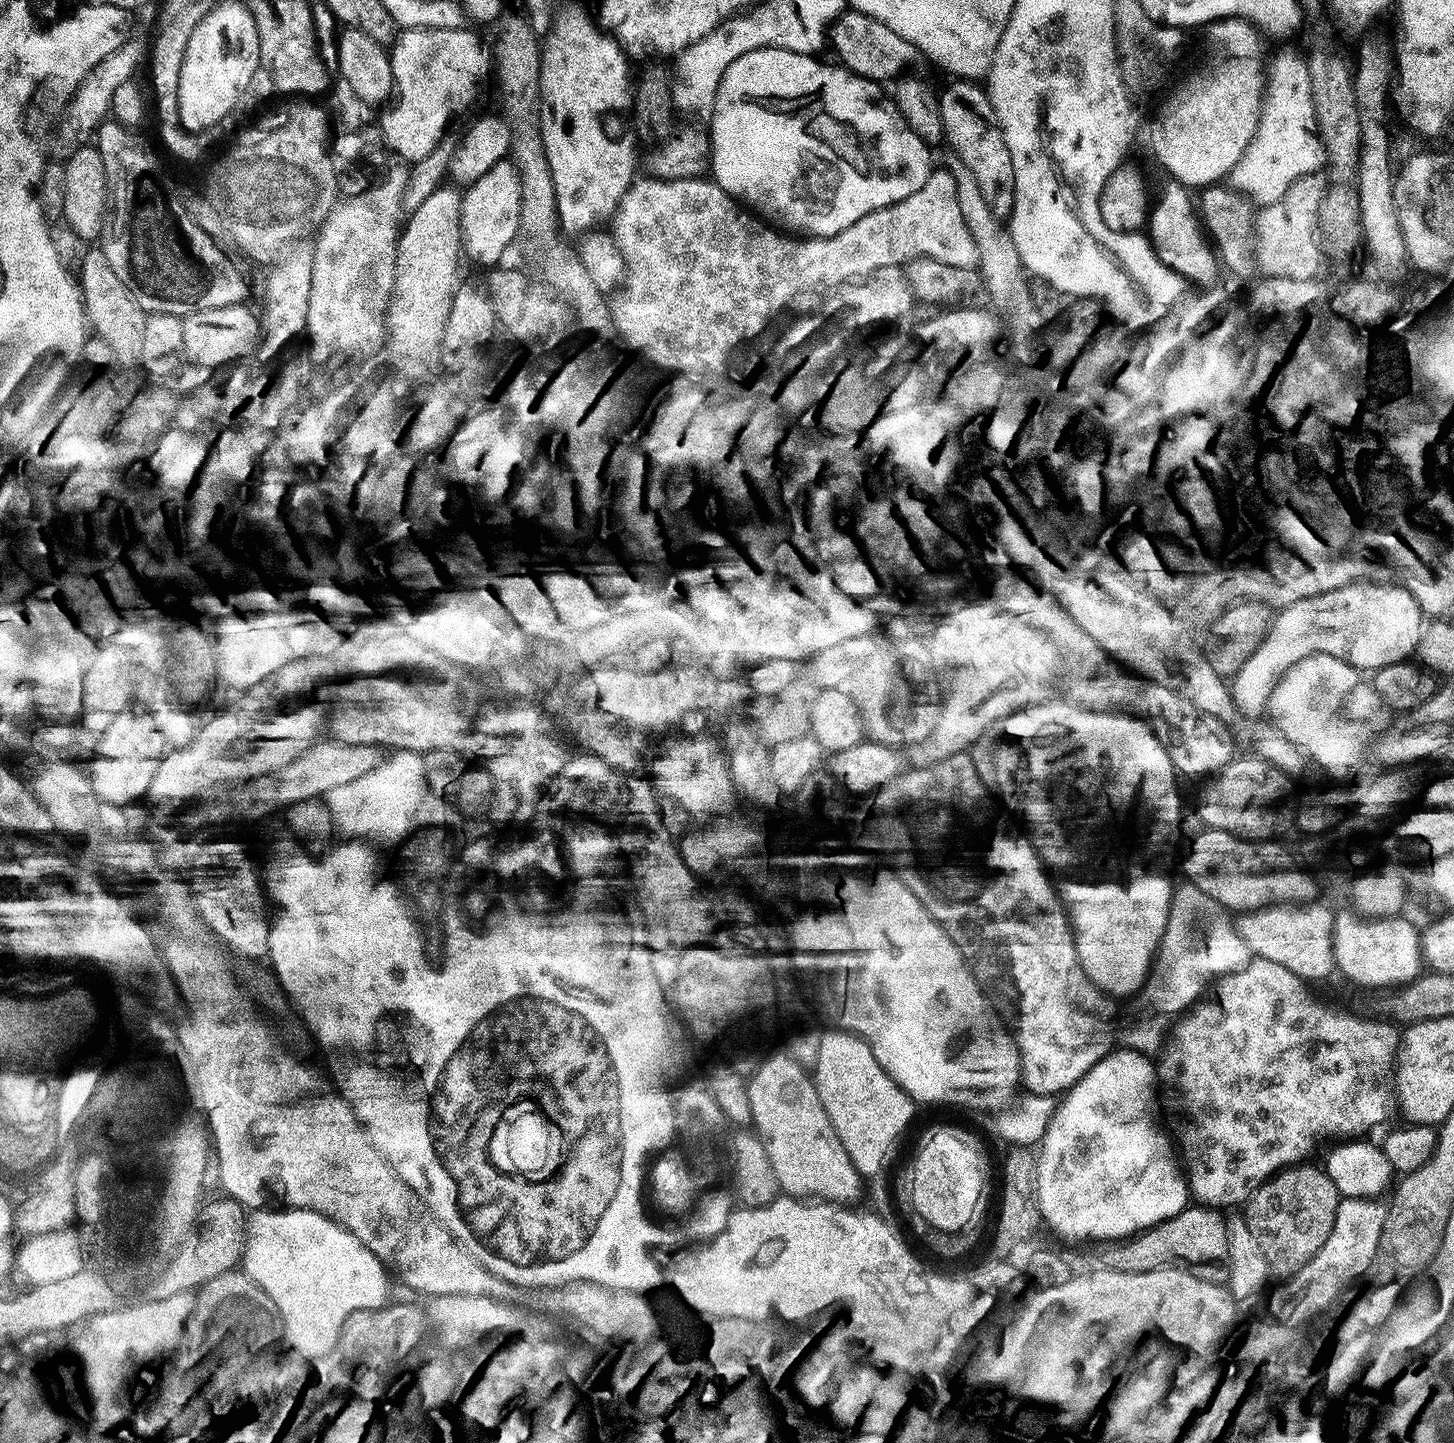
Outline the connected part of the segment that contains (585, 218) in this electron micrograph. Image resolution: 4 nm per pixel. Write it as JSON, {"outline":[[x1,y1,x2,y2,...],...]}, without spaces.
{"outline":[[568,8,561,16,559,13,547,33,548,44,546,40,540,62,540,129,546,156,550,158,550,172,554,174,560,227,565,233,587,234,607,225,638,176,636,136,628,132,629,113,634,108,634,76,632,80,628,69,630,57,615,36,602,30,593,17,592,20,584,8]]}

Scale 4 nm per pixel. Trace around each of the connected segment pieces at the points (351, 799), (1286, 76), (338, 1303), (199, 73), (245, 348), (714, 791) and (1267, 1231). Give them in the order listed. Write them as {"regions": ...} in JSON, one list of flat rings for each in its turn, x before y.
{"regions":[[[417,753,402,755,384,760,370,774,327,794,336,829,345,839,394,844,418,828,436,828,447,822,450,814,445,799,433,791,426,776,427,759]],[[1280,56,1273,64,1271,61,1267,71,1264,113,1258,134,1242,162,1232,171,1231,187,1247,196,1253,205,1276,204,1290,194,1299,180,1317,175,1325,164,1325,148,1317,129,1308,65,1296,56]],[[303,1210,279,1211,260,1212,247,1221,242,1271,277,1306,287,1347,309,1362,315,1362,335,1350,343,1323,350,1314,360,1310,382,1309,389,1303,389,1269,343,1224,337,1224,328,1216]],[[219,4,213,7,212,13,197,26,190,40,186,58,182,62,181,86,178,90,180,99,181,122,185,131,191,134,201,134,219,123,227,121,236,107,241,107,246,90,256,72,261,71,260,35,255,26,255,18,249,12,249,5]],[[247,303,226,306,218,310,193,311,184,316,186,326,185,357,195,367,219,370,227,364,239,365,257,355,262,337,261,317,248,309]],[[672,738,664,753,653,759,654,787,665,801,681,804,692,816,728,816,736,808,738,793,732,781,729,759,716,752,716,744,709,738]],[[1305,1162,1279,1172,1248,1199,1242,1212,1250,1234,1254,1234,1266,1258,1269,1273,1280,1282,1297,1276,1310,1258,1326,1246,1326,1238,1330,1238,1330,1230,1334,1230,1334,1218,1338,1218,1342,1199,1338,1186,1334,1186,1323,1167,1314,1165]]]}

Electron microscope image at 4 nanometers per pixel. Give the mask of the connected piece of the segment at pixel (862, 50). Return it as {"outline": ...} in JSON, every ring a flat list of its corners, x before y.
{"outline":[[851,10,844,13,831,29,830,44,831,47,836,47,836,52,840,55,839,63,864,80,895,82,918,59,916,47,906,42,906,38,898,38,890,26,882,26,882,22,874,22,874,18]]}

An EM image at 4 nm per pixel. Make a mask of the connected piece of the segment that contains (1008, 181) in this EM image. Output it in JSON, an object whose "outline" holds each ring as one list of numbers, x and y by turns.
{"outline":[[956,82,953,88,943,89,940,105,944,119,944,135,949,149,955,151,959,158,966,162,971,173,978,178,982,195,989,203,990,210,1000,221,1007,221,1016,206,1016,189,1014,187,1014,158,1010,158,1010,146,1006,146,1006,138,1002,126,998,122,998,114,994,114,994,106,990,102,987,91,976,82]]}

